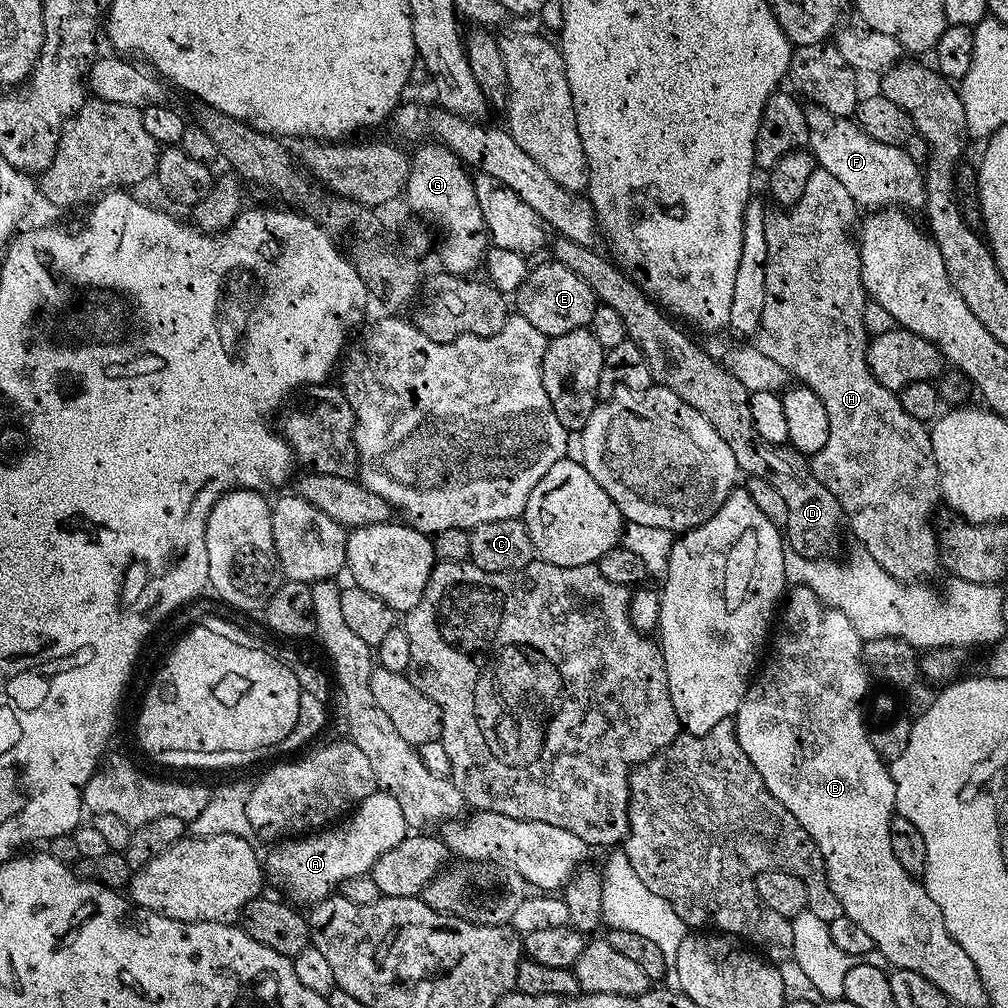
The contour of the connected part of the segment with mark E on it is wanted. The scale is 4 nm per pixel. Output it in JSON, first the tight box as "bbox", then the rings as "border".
{"bbox":[515,258,598,338],"border":[[[551,258],[545,260],[545,264],[540,264],[537,268],[535,266],[529,271],[520,288],[515,291],[515,311],[526,318],[530,326],[542,330],[542,334],[549,338],[589,327],[598,305],[594,290],[590,290],[588,283],[578,274],[574,274],[574,270],[562,266],[562,262]]]}

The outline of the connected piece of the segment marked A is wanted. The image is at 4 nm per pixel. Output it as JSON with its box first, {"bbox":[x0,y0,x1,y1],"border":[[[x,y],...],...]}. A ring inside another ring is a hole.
{"bbox":[262,790,410,905],"border":[[[377,790],[352,809],[339,826],[329,826],[315,834],[288,838],[277,843],[265,855],[262,867],[269,885],[273,884],[293,905],[319,904],[344,880],[371,873],[374,862],[409,835],[410,829],[402,814],[402,806],[389,792]],[[340,827],[341,828],[336,828]],[[334,887],[334,888],[332,888]],[[305,904],[305,905],[304,905]]]}

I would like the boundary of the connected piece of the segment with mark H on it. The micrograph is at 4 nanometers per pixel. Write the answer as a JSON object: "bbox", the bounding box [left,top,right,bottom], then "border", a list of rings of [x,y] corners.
{"bbox":[754,167,942,582],"border":[[[817,167],[816,173],[806,182],[806,190],[796,205],[787,210],[777,211],[777,216],[775,213],[771,217],[770,223],[766,226],[766,307],[762,309],[762,322],[755,334],[754,343],[758,350],[762,350],[762,354],[768,355],[774,362],[778,362],[778,366],[785,368],[789,377],[805,384],[810,390],[814,390],[814,394],[818,394],[818,398],[822,398],[822,406],[826,406],[826,418],[830,418],[830,438],[826,438],[826,446],[822,446],[822,450],[818,450],[815,456],[811,457],[811,475],[818,482],[822,482],[822,486],[826,486],[826,490],[830,490],[830,494],[834,494],[834,498],[838,498],[838,502],[844,510],[847,527],[849,524],[853,534],[860,539],[860,544],[864,547],[861,549],[874,562],[878,562],[878,566],[882,566],[882,570],[886,570],[886,574],[890,574],[896,580],[920,582],[925,578],[932,578],[928,576],[934,575],[942,568],[942,544],[938,539],[937,532],[935,534],[932,530],[931,524],[932,511],[935,510],[936,503],[941,503],[942,500],[940,475],[932,449],[932,433],[926,427],[925,421],[910,418],[910,414],[906,414],[906,410],[902,410],[899,395],[879,384],[868,368],[870,333],[864,324],[866,293],[860,273],[860,250],[853,233],[852,236],[848,233],[851,228],[853,231],[854,225],[857,223],[856,212],[858,213],[858,205],[852,199],[850,190],[846,190],[846,186],[842,186],[842,182],[838,182],[838,178],[834,178],[834,174]]]}

